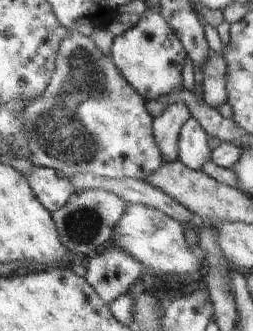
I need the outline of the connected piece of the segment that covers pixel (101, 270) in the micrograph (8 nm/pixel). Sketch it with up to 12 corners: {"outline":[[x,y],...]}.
{"outline":[[113,242],[83,279],[105,305],[148,272]]}

